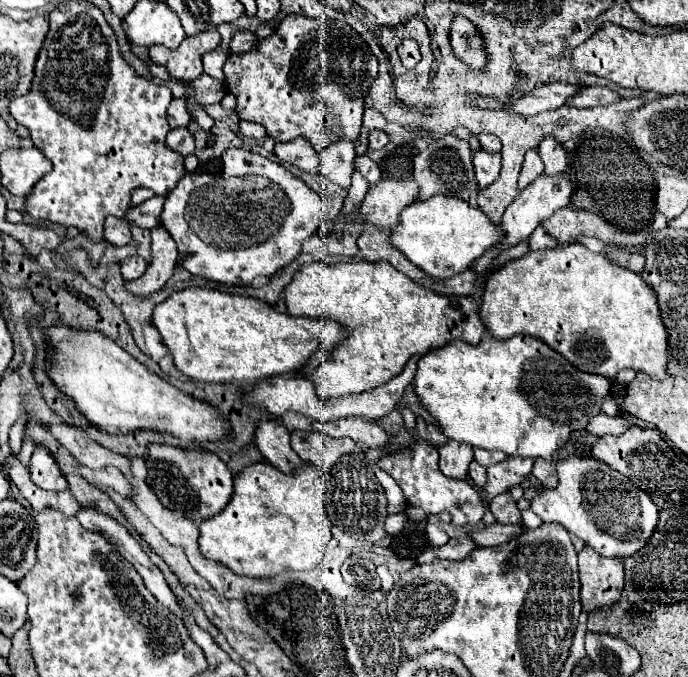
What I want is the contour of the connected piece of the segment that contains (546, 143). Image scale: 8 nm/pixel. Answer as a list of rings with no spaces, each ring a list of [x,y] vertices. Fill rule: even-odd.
[[[552,136],[548,140],[542,140],[542,144],[538,146],[538,154],[544,162],[544,174],[558,176],[558,174],[566,172],[566,168],[568,168],[566,152],[560,142],[552,140]]]

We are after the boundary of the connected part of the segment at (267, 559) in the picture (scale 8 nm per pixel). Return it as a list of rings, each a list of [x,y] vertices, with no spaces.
[[[268,462],[244,468],[236,476],[236,488],[234,488],[236,494],[232,496],[228,506],[220,514],[200,524],[200,538],[198,538],[200,552],[206,558],[230,568],[238,576],[248,576],[258,580],[274,578],[284,570],[312,570],[314,566],[320,564],[324,550],[332,540],[330,534],[332,522],[328,520],[324,506],[324,488],[326,488],[324,478],[320,478],[316,468],[312,468],[310,464],[300,466],[292,476],[284,476]]]

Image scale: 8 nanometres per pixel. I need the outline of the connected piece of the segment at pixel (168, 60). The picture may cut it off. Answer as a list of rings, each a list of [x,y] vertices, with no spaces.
[[[216,30],[200,32],[184,38],[180,48],[152,48],[150,60],[164,66],[178,80],[194,80],[202,74],[202,56],[220,46],[220,34]]]

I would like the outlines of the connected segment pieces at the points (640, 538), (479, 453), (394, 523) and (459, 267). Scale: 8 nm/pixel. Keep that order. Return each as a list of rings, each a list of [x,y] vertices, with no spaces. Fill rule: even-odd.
[[[570,456],[558,460],[558,480],[560,482],[554,490],[542,490],[540,496],[532,500],[532,510],[542,518],[542,522],[560,522],[600,556],[618,560],[632,556],[652,538],[660,518],[660,508],[644,490],[614,468],[608,468],[608,464],[594,458],[584,460]],[[620,516],[624,518],[624,532],[608,532],[610,522]]]
[[[474,448],[474,458],[484,464],[484,468],[492,466],[492,464],[498,464],[502,460],[508,458],[508,454],[504,452],[498,452],[498,450],[484,450],[484,448]]]
[[[398,512],[398,514],[388,516],[388,520],[386,520],[386,532],[390,536],[396,536],[404,528],[404,522],[406,522],[406,512]]]
[[[436,194],[428,200],[414,200],[400,212],[400,220],[390,228],[388,242],[398,248],[412,264],[424,270],[432,278],[450,278],[464,272],[476,258],[484,254],[484,248],[500,240],[500,228],[492,224],[484,212],[476,206],[468,206],[464,200],[448,194]]]

